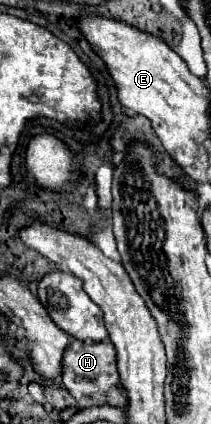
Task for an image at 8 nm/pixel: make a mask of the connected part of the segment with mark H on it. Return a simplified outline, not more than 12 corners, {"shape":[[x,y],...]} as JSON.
{"shape":[[73,340],[63,386],[81,404],[125,408],[115,348]]}

